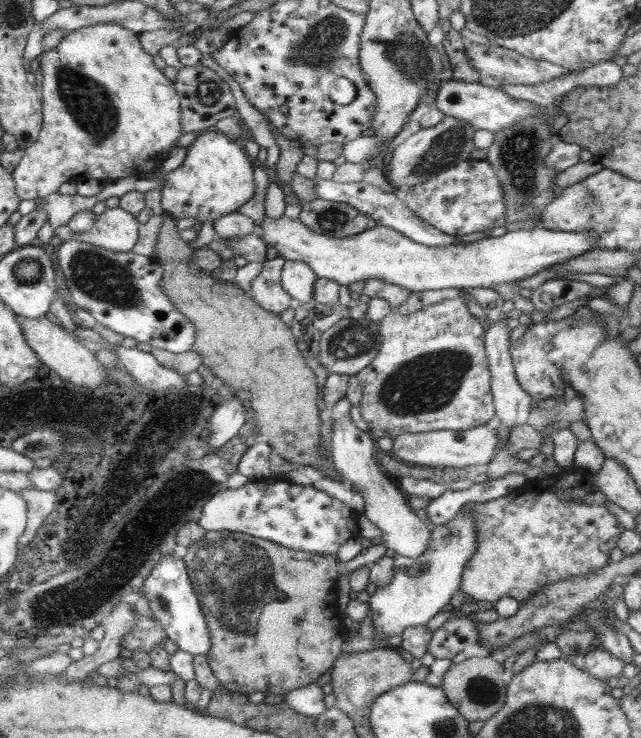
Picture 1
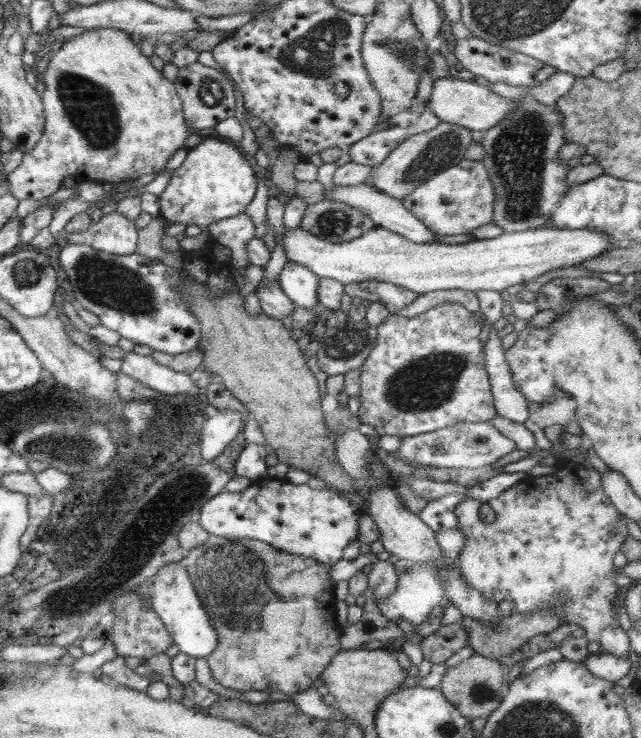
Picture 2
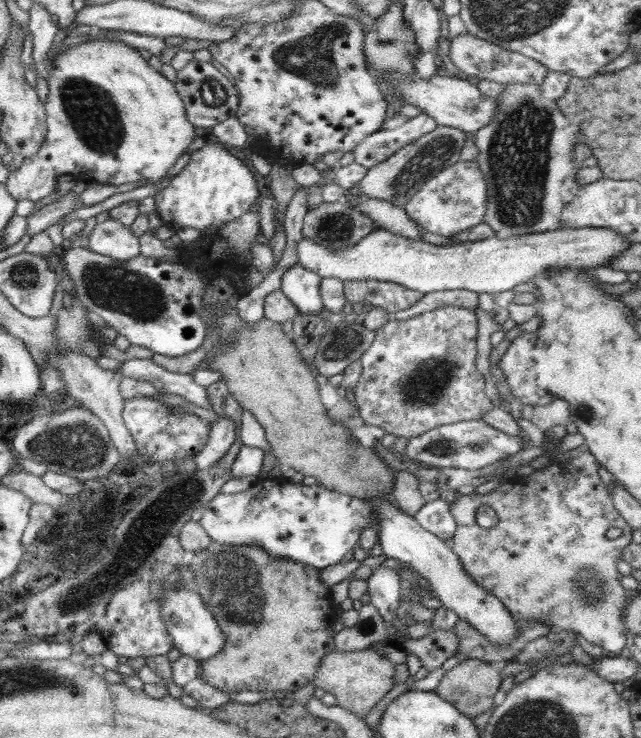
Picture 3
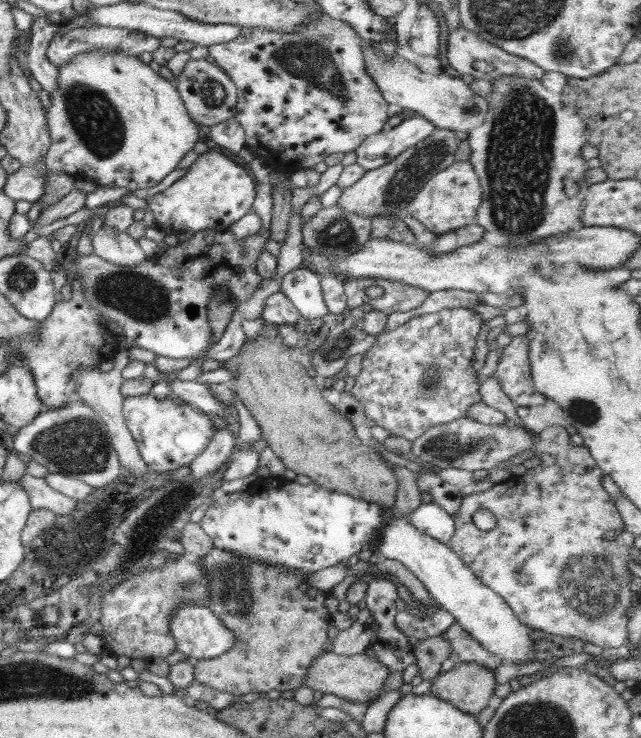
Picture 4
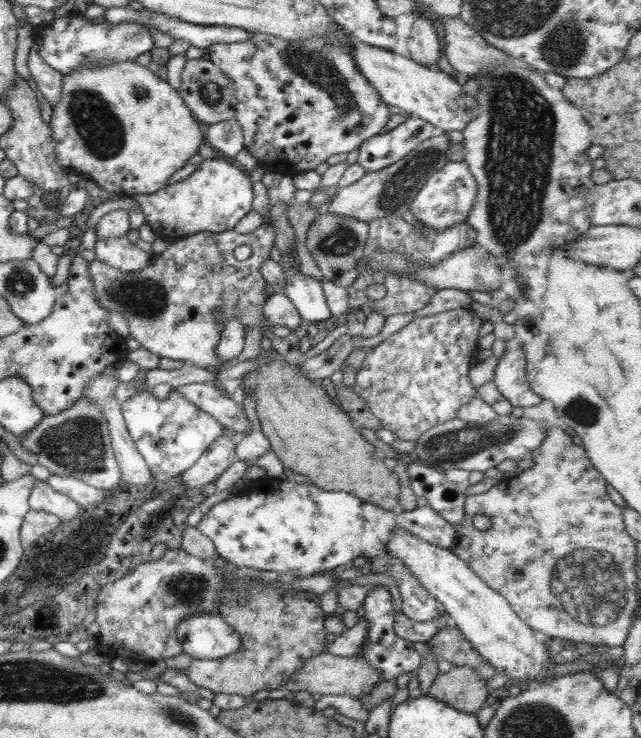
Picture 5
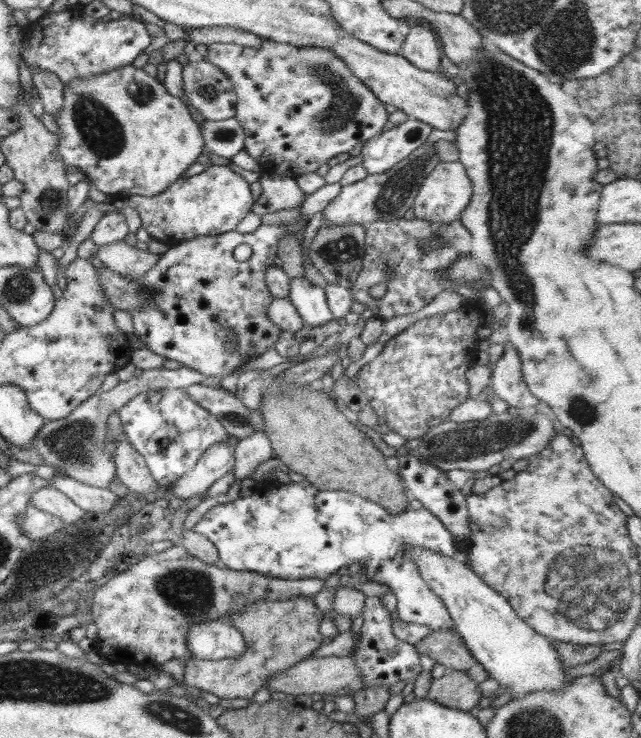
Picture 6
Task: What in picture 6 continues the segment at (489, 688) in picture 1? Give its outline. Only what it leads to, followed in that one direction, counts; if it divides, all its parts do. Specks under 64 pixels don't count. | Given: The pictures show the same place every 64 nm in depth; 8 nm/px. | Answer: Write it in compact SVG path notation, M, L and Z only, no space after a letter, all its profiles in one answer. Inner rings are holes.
M453 670L451 674L433 679L427 698L447 707L474 713L475 708L478 707L480 698L482 698L482 692L478 690L478 684L479 682L474 681L468 673Z

